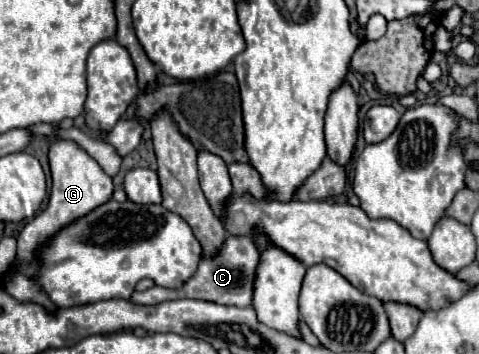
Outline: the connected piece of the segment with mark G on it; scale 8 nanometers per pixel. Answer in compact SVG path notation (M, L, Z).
M55 138L49 146L49 168L51 168L51 178L53 178L53 186L51 186L51 196L49 196L49 204L47 208L33 218L33 222L29 222L19 238L17 238L17 260L23 262L35 262L35 248L49 240L49 236L53 236L59 228L67 226L69 222L89 214L91 210L95 210L97 206L105 204L107 200L111 200L113 194L113 182L111 176L105 174L105 170L97 164L97 160L93 160L77 142L73 140L63 140L63 138Z

